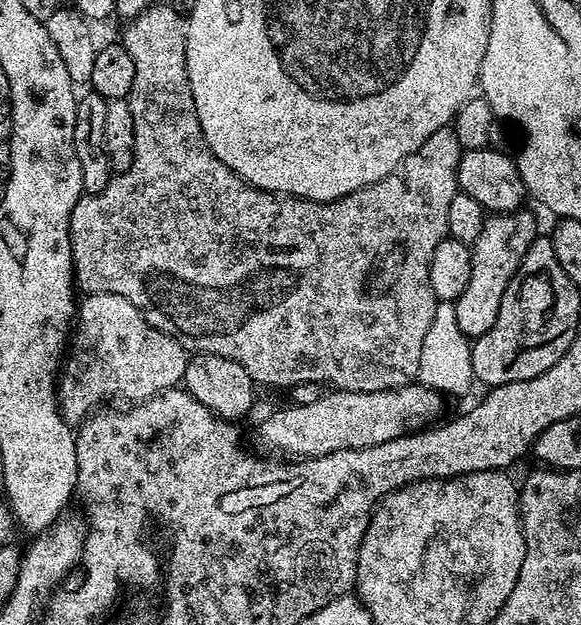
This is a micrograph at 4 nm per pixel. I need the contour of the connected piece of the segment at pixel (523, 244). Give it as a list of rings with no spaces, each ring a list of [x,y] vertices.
[[[525,210],[490,214],[479,237],[471,244],[471,281],[467,281],[467,289],[463,289],[463,293],[453,303],[456,320],[469,341],[479,338],[483,333],[487,333],[487,329],[491,329],[491,325],[495,325],[503,293],[507,293],[507,285],[519,269],[527,249],[534,239],[538,238],[537,219]]]

